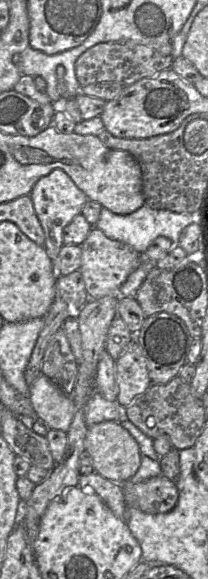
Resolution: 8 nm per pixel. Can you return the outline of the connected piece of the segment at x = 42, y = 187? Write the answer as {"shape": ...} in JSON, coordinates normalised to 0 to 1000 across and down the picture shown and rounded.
{"shape":[[[260,292],[197,306],[159,321],[139,339],[212,401],[216,434],[269,463],[269,447],[308,423],[303,396],[365,371],[389,370],[399,356],[428,344],[293,292]]]}

